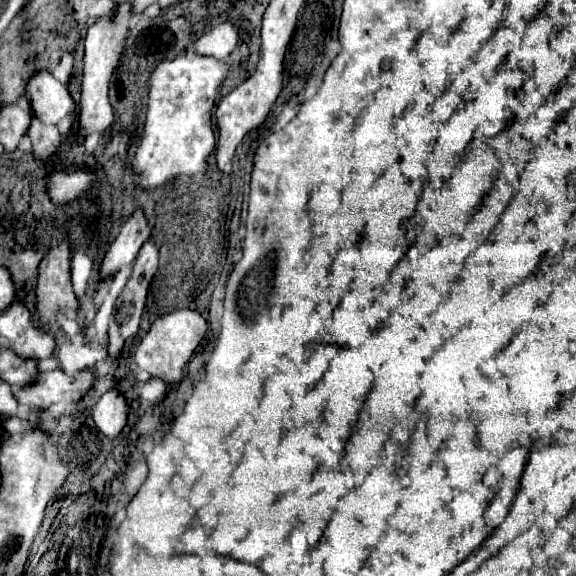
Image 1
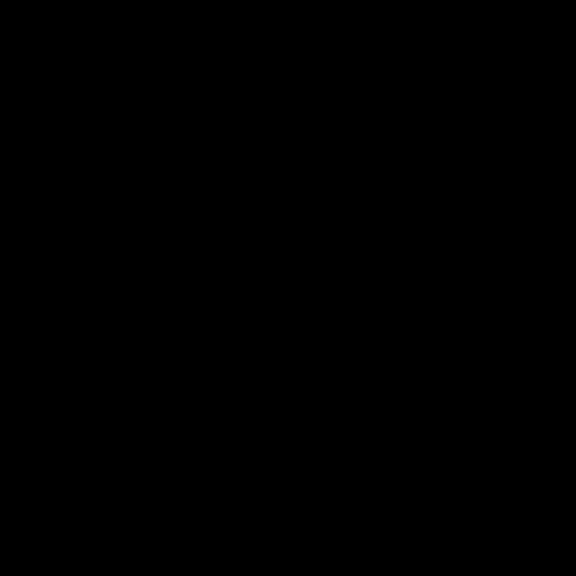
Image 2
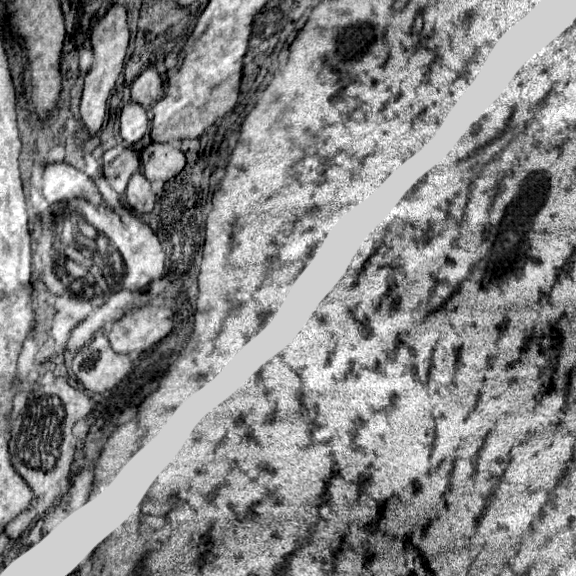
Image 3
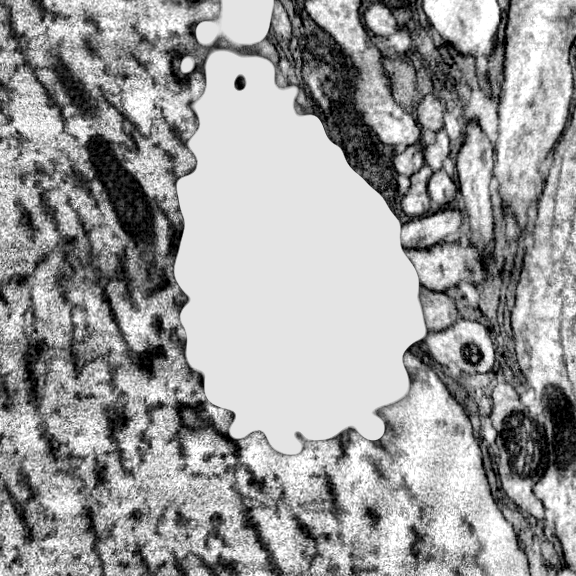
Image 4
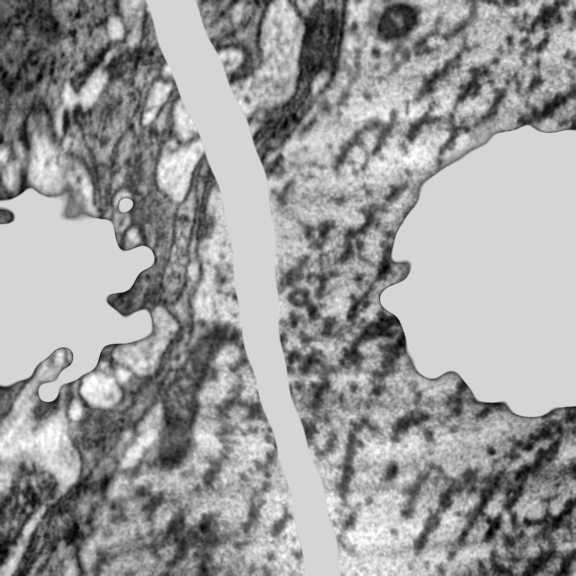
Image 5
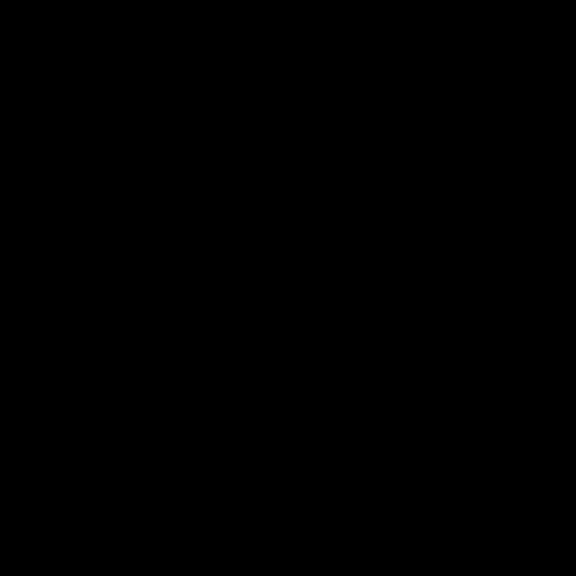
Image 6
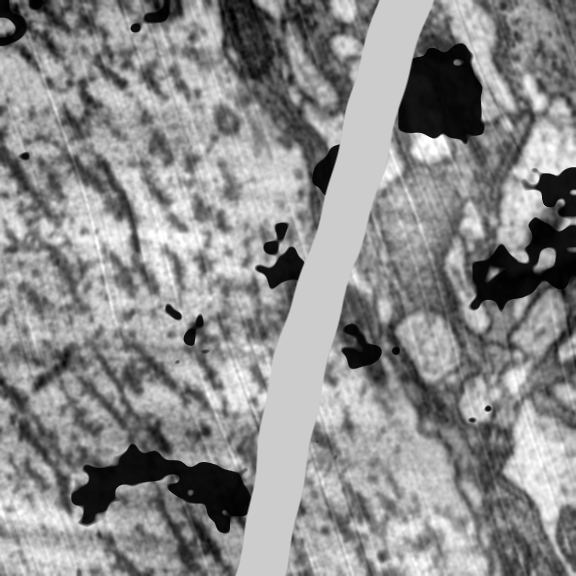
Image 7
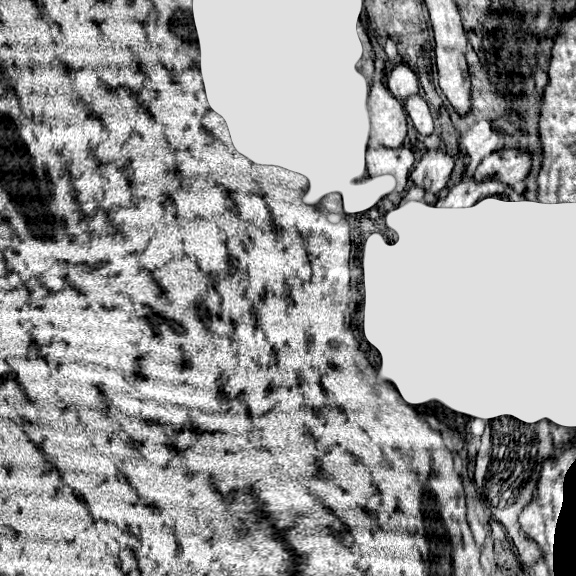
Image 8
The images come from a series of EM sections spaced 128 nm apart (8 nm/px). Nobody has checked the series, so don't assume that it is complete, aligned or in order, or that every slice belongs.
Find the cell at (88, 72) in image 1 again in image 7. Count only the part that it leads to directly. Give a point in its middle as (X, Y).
(471, 27)

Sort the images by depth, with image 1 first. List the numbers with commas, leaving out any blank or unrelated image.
1, 7, 5, 8, 3, 4

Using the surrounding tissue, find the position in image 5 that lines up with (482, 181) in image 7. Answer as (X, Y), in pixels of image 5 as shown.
(107, 196)

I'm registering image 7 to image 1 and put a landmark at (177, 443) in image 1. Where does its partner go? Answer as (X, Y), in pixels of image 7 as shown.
(416, 448)

